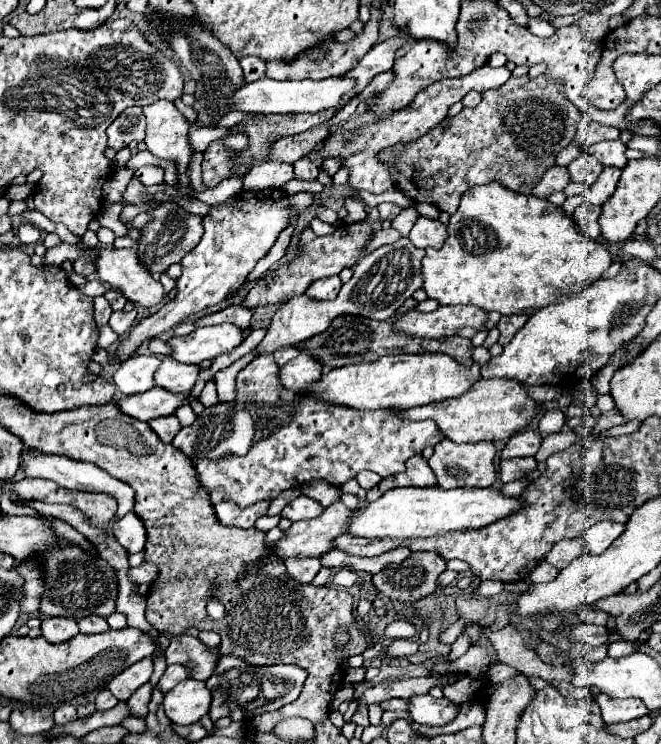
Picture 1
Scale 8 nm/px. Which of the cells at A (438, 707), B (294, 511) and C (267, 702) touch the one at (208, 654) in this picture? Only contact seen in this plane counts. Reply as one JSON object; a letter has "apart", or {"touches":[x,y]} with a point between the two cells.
{"A":"apart","B":"apart","C":{"touches":[213,667]}}

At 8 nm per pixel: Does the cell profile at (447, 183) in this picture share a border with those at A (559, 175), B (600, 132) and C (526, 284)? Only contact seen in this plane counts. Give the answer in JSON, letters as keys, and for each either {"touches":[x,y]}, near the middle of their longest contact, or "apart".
{"A":{"touches":[541,177]},"B":{"touches":[576,131]},"C":{"touches":[484,184]}}

